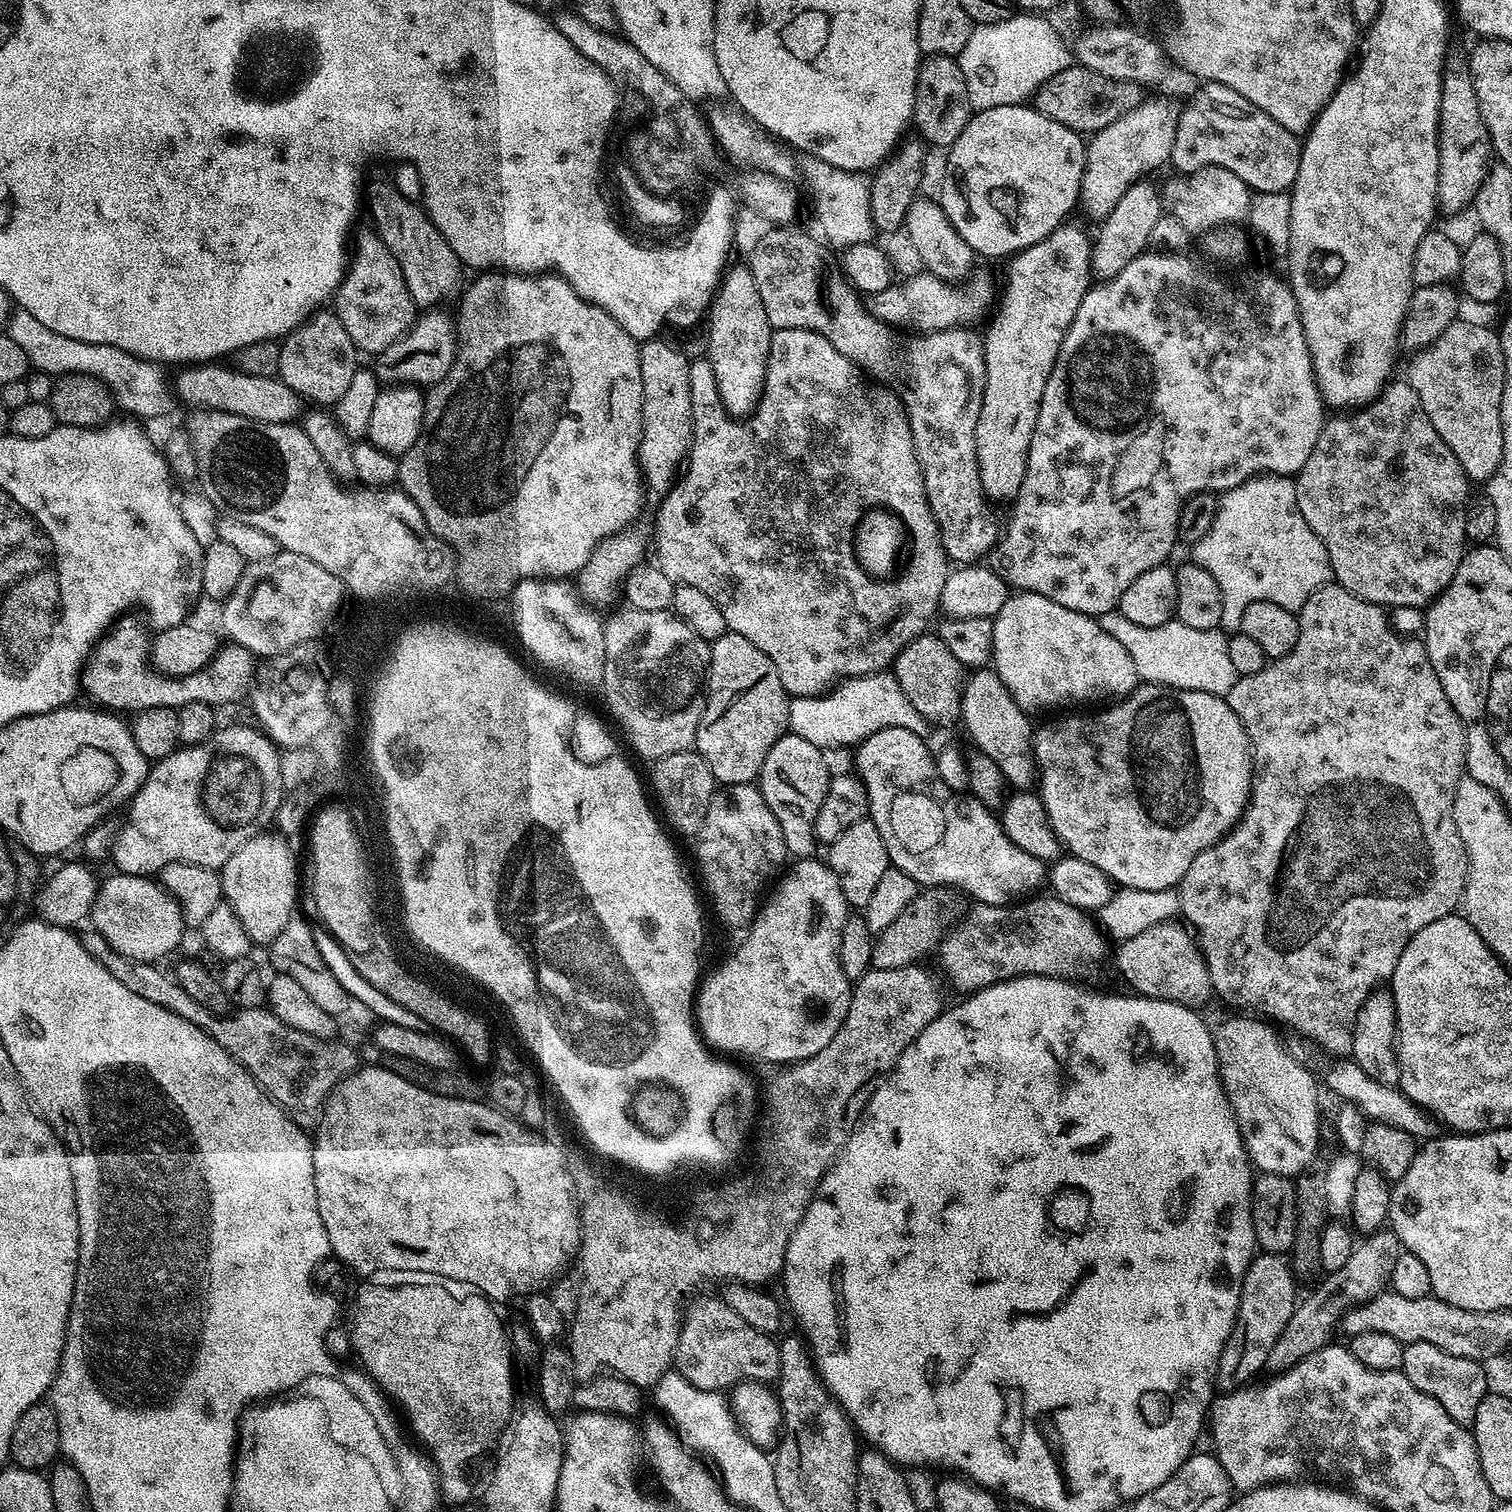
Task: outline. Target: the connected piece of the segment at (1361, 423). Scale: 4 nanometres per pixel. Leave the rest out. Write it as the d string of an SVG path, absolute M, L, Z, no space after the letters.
M1393 379L1385 384L1375 400L1355 410L1348 410L1343 414L1333 416L1336 416L1333 420L1332 417L1325 419L1322 434L1318 434L1318 442L1314 442L1314 450L1310 450L1310 458L1306 458L1306 466L1302 466L1302 470L1294 477L1298 510L1302 510L1302 518L1306 518L1306 526L1310 526L1310 530L1314 530L1318 538L1322 538L1322 546L1326 546L1326 554L1330 558L1335 583L1346 589L1351 596L1387 606L1392 610L1398 607L1423 609L1439 596L1442 589L1450 587L1454 574L1464 557L1470 503L1468 475L1462 470L1458 458L1454 458L1454 450L1450 450L1450 446L1442 442L1438 430L1434 430L1430 418L1426 418L1426 410L1422 410L1422 402L1418 402L1418 394L1414 394L1407 379Z

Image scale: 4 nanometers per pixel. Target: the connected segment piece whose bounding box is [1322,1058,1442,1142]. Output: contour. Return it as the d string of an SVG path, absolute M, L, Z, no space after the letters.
M1336 1058L1331 1062L1333 1064L1324 1072L1324 1080L1322 1076L1323 1087L1325 1084L1334 1095L1341 1096L1344 1104L1354 1105L1369 1121L1402 1130L1420 1142L1427 1142L1441 1135L1441 1125L1409 1096L1404 1095L1399 1087L1374 1082L1374 1078L1370 1078L1370 1074L1366 1074L1366 1070L1362 1070L1362 1066L1358 1066L1351 1058Z

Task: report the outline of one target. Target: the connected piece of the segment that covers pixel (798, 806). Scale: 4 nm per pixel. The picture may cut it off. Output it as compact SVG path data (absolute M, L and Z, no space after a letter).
M785 734L778 738L778 742L774 742L774 746L770 746L770 754L766 754L766 762L762 762L758 787L762 798L766 798L766 806L770 806L774 818L778 818L778 826L782 826L782 838L786 838L788 855L792 858L812 858L817 855L814 818L818 818L818 810L822 810L822 798L826 798L830 779L824 756L825 753L814 746L814 742Z

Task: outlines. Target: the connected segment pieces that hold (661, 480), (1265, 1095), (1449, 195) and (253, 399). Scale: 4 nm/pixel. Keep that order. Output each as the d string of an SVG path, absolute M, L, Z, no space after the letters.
M653 338L640 344L642 366L642 418L644 437L640 440L640 471L647 487L663 494L672 487L678 469L685 463L692 442L690 414L690 361L675 343Z
M1248 1018L1228 1020L1220 1029L1218 1027L1215 1029L1214 1039L1216 1042L1216 1060L1220 1063L1220 1081L1224 1083L1224 1092L1227 1094L1230 1106L1236 1115L1236 1121L1240 1127L1240 1133L1248 1151L1248 1159L1251 1160L1253 1169L1259 1170L1260 1172L1269 1172L1270 1174L1295 1178L1311 1160L1317 1159L1318 1156L1316 1147L1320 1144L1320 1096L1316 1093L1316 1084L1318 1088L1317 1077L1315 1080L1308 1066L1305 1066L1288 1051L1285 1041L1283 1039L1279 1040L1276 1037L1274 1029L1266 1024L1262 1024L1258 1020L1250 1020Z
M1460 62L1447 69L1446 75L1444 77L1444 82L1442 84L1442 102L1440 103L1440 161L1438 162L1438 204L1441 209L1444 208L1448 212L1460 212L1464 207L1471 205L1476 199L1478 190L1482 186L1484 181L1484 175L1488 172L1490 167L1490 159L1488 160L1488 155L1491 157L1493 155L1494 149L1492 146L1492 139L1488 137L1488 127L1486 122L1482 118L1482 114L1478 110L1478 98L1474 94L1474 86L1472 85L1472 75L1468 72L1467 63Z
M201 362L179 369L174 382L174 396L177 401L192 408L204 408L208 412L238 414L263 424L291 424L301 413L301 397L290 386L286 386L276 376L256 377L241 372L239 367L223 368L220 362Z

